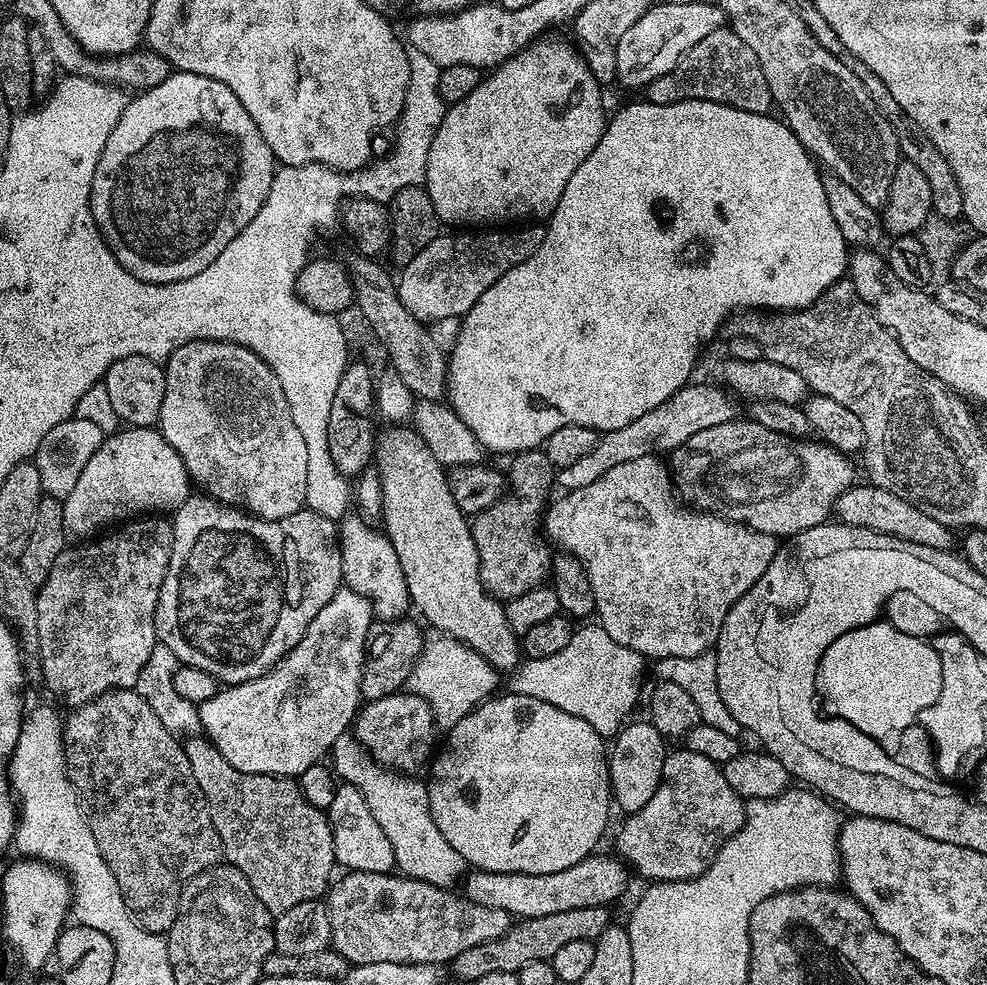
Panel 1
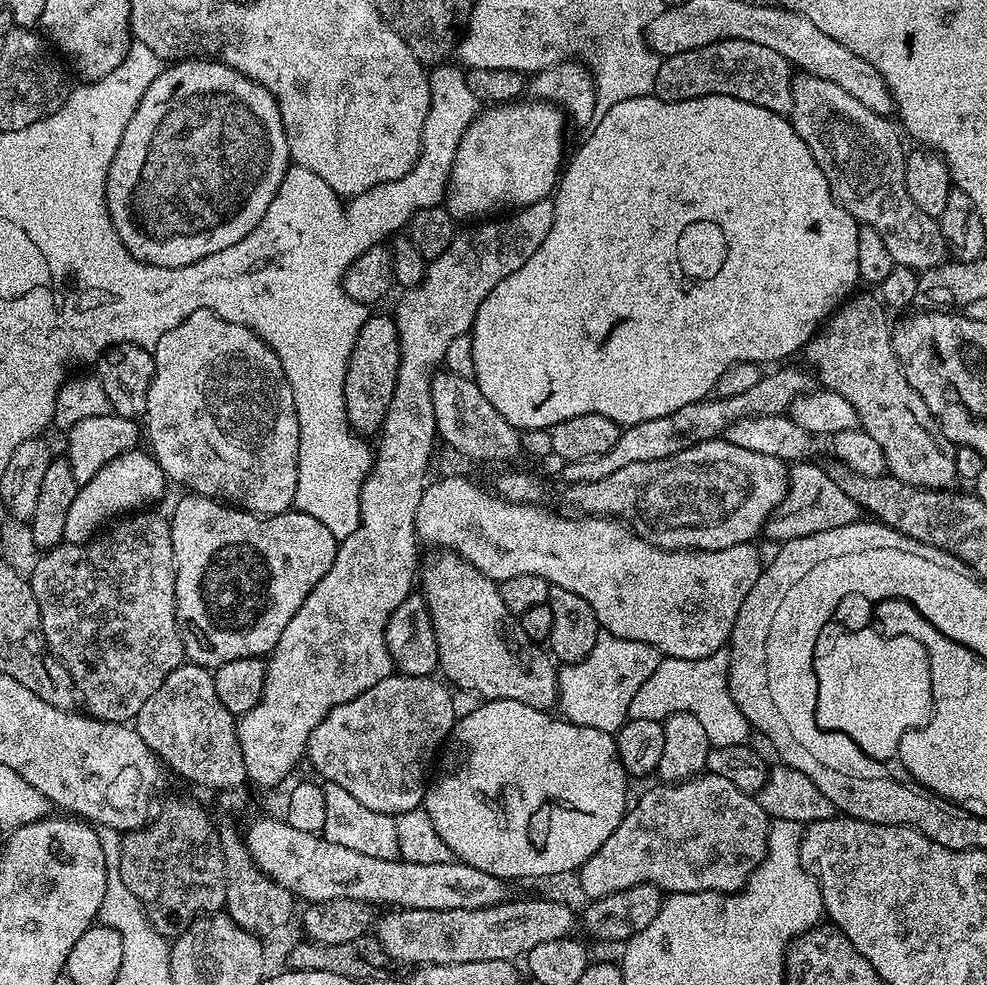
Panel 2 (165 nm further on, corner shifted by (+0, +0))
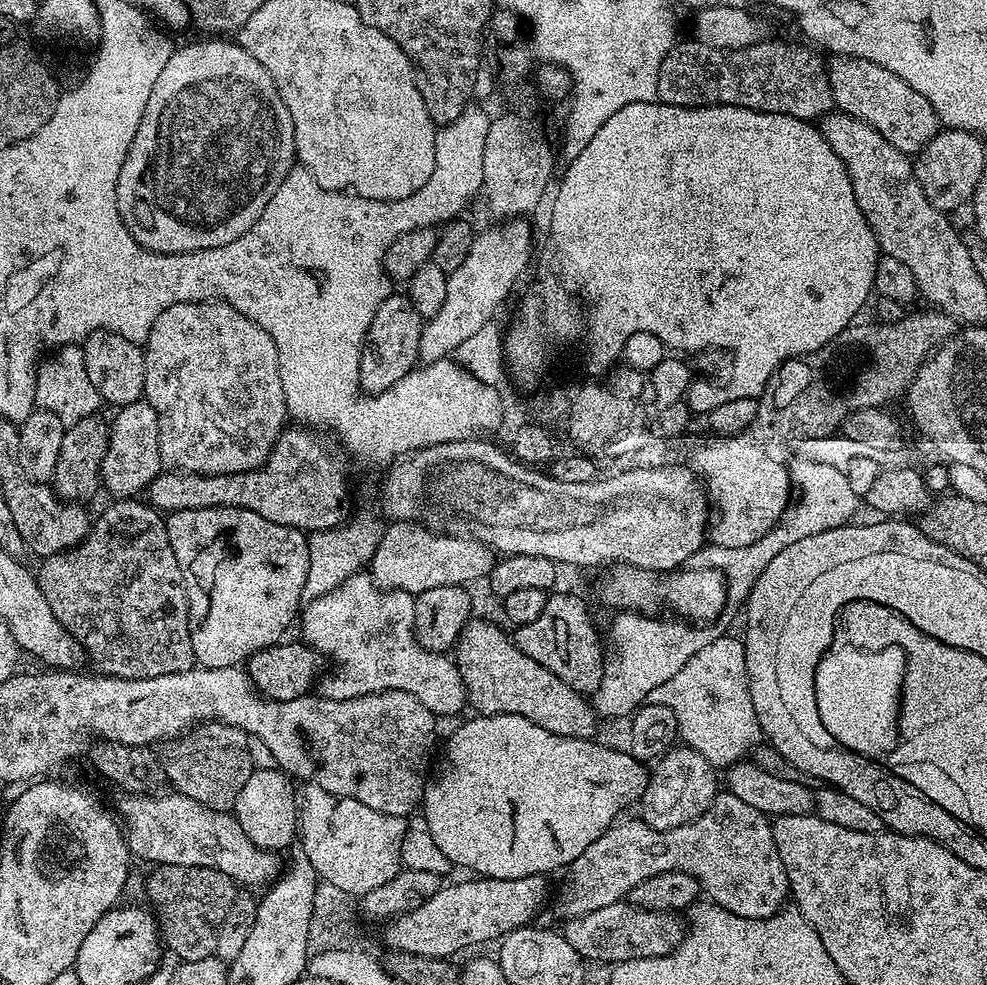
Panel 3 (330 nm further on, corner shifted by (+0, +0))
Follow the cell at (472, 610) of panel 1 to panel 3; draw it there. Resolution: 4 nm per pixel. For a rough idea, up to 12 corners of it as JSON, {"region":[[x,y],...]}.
{"region":[[469,619],[468,704],[591,740],[598,713],[509,633]]}

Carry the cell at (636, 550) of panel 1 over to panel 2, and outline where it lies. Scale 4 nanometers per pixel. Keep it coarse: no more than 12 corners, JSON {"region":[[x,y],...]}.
{"region":[[464,476],[417,537],[491,580],[537,576],[603,631],[693,660],[731,641],[752,542],[671,552],[607,516]]}

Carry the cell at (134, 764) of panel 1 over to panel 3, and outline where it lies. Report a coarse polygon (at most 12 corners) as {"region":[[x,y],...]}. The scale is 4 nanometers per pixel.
{"region":[[162,864],[146,900],[177,961],[216,951],[238,885],[213,868]]}

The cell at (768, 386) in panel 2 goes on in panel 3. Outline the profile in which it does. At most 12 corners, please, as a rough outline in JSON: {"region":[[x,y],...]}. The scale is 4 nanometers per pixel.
{"region":[[945,312],[853,322],[787,360],[751,439],[799,442],[905,395]]}

